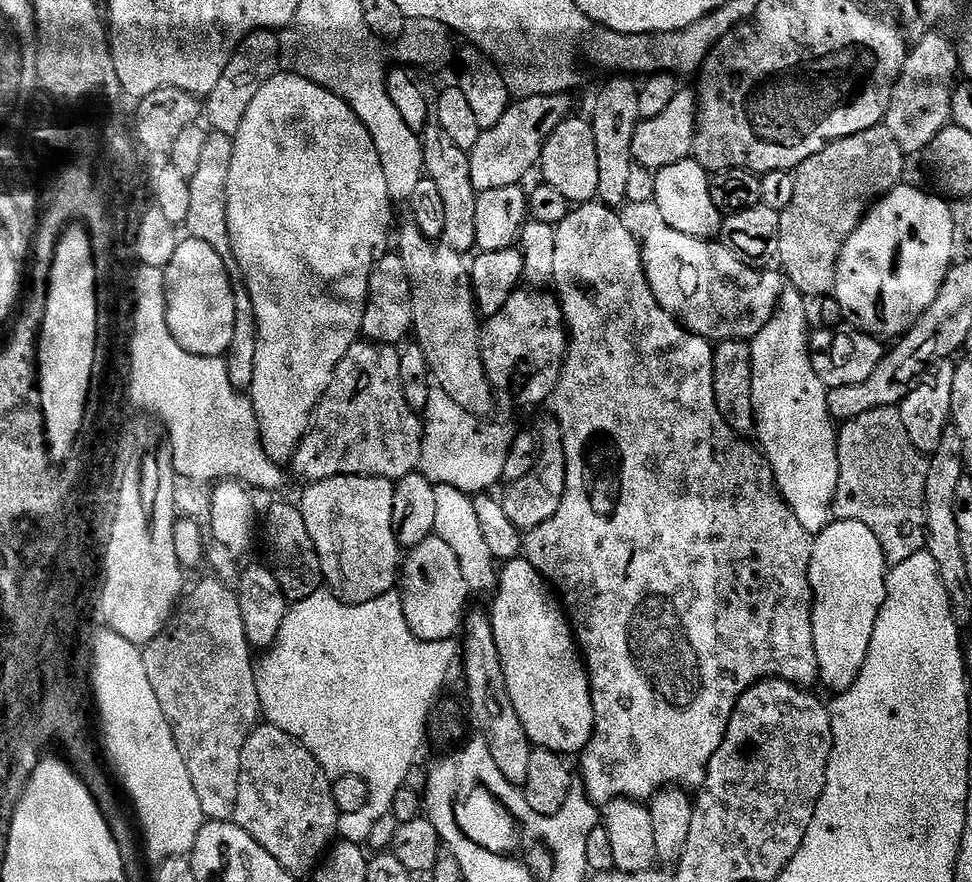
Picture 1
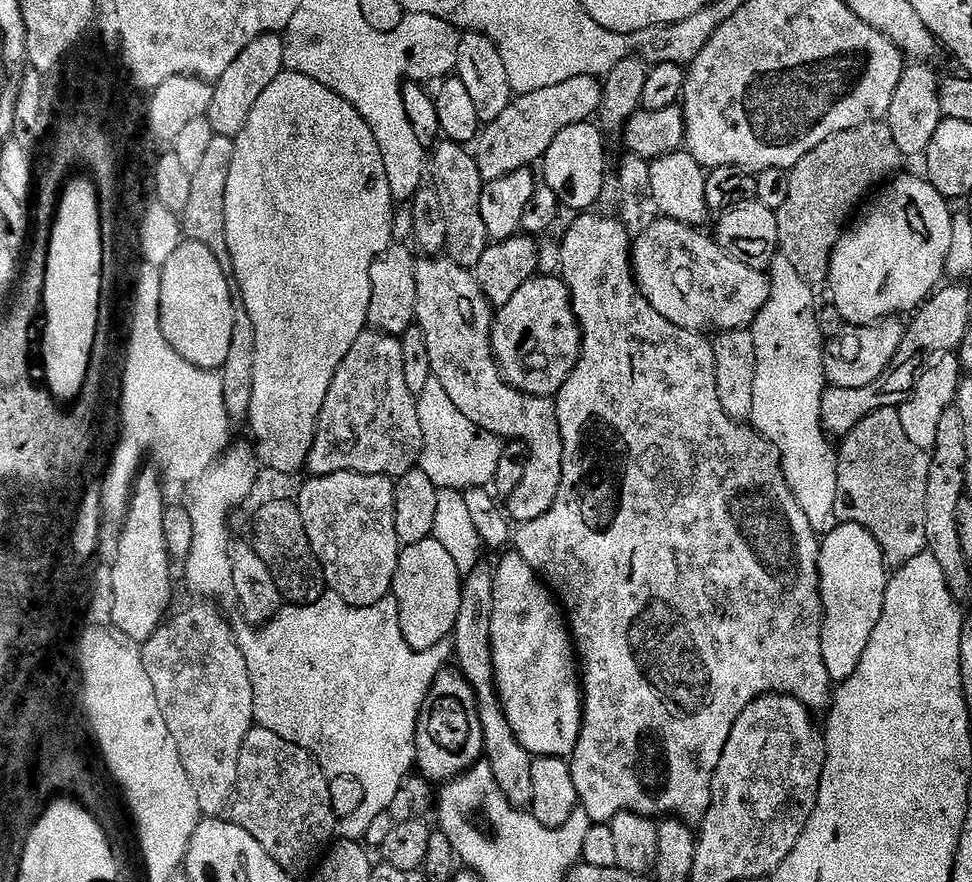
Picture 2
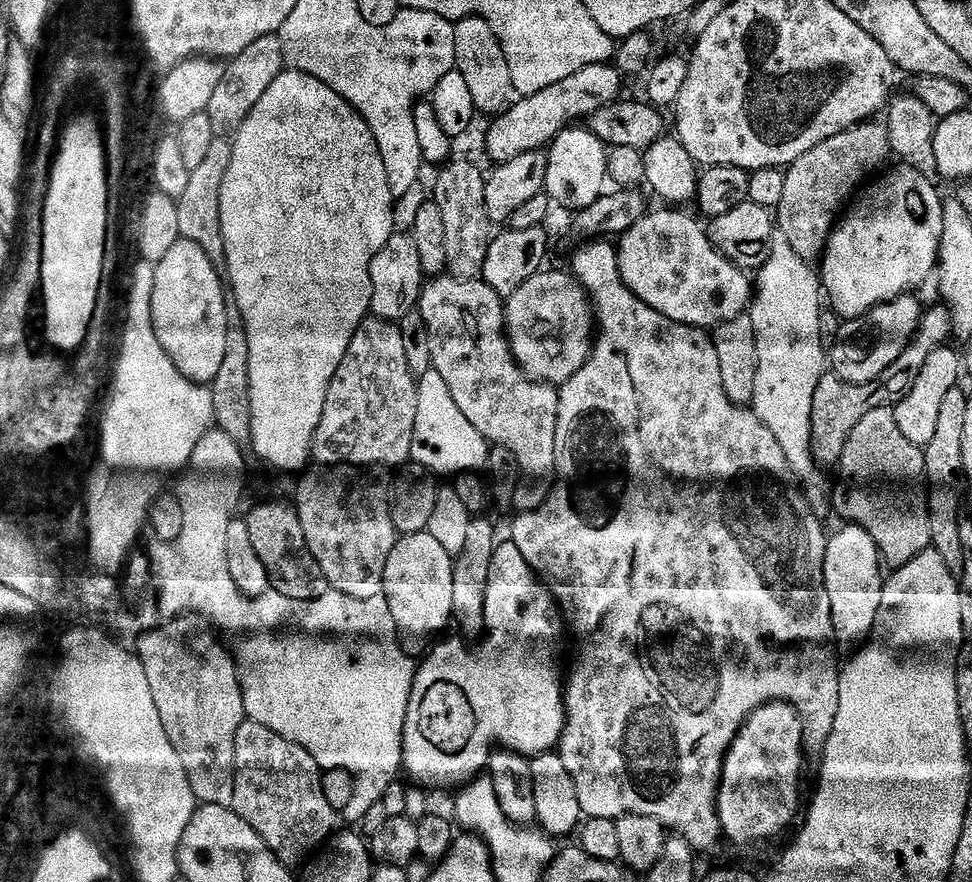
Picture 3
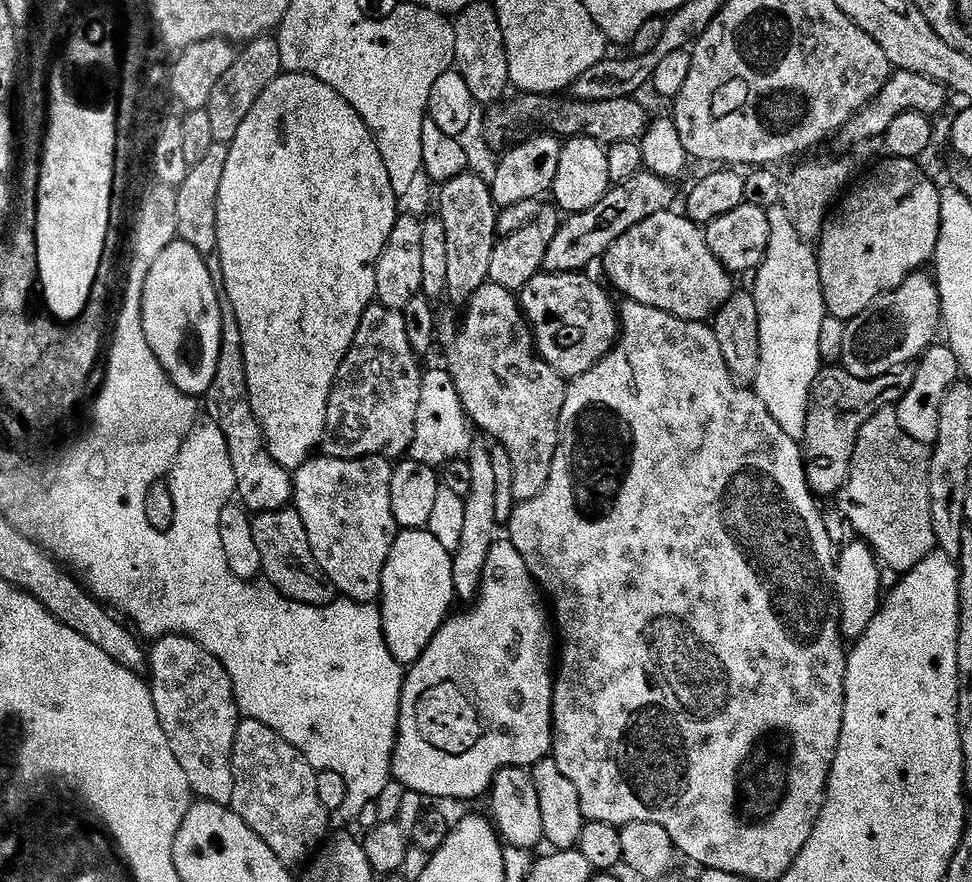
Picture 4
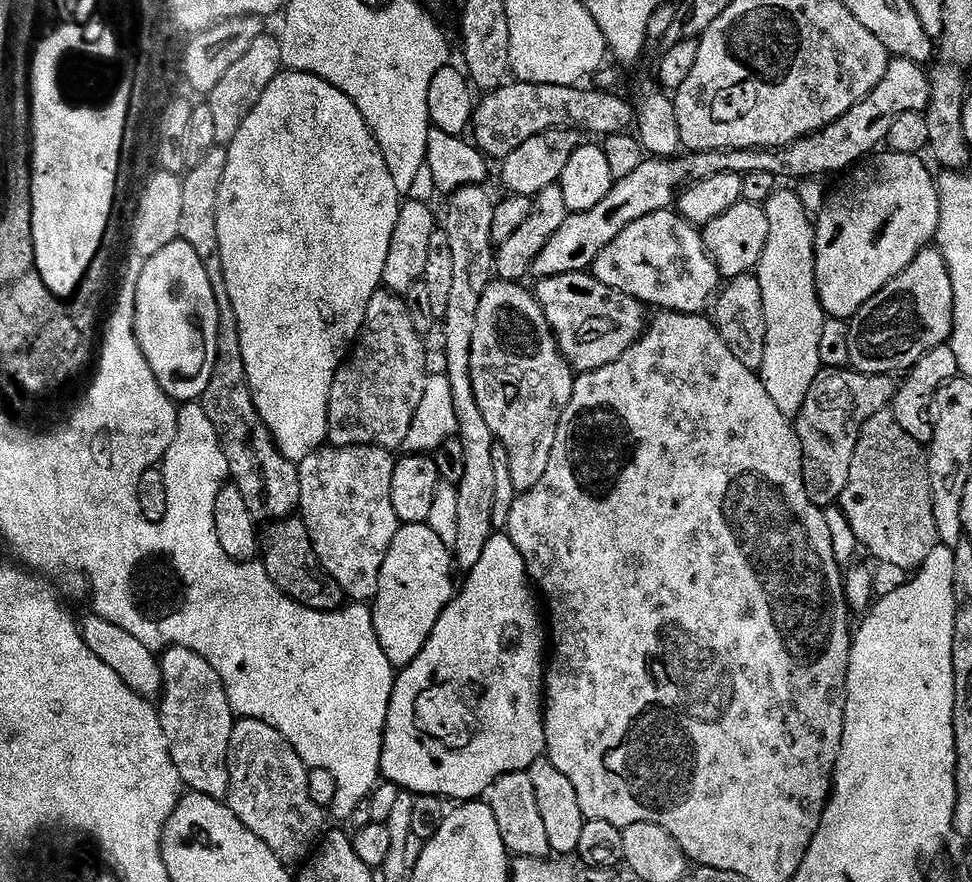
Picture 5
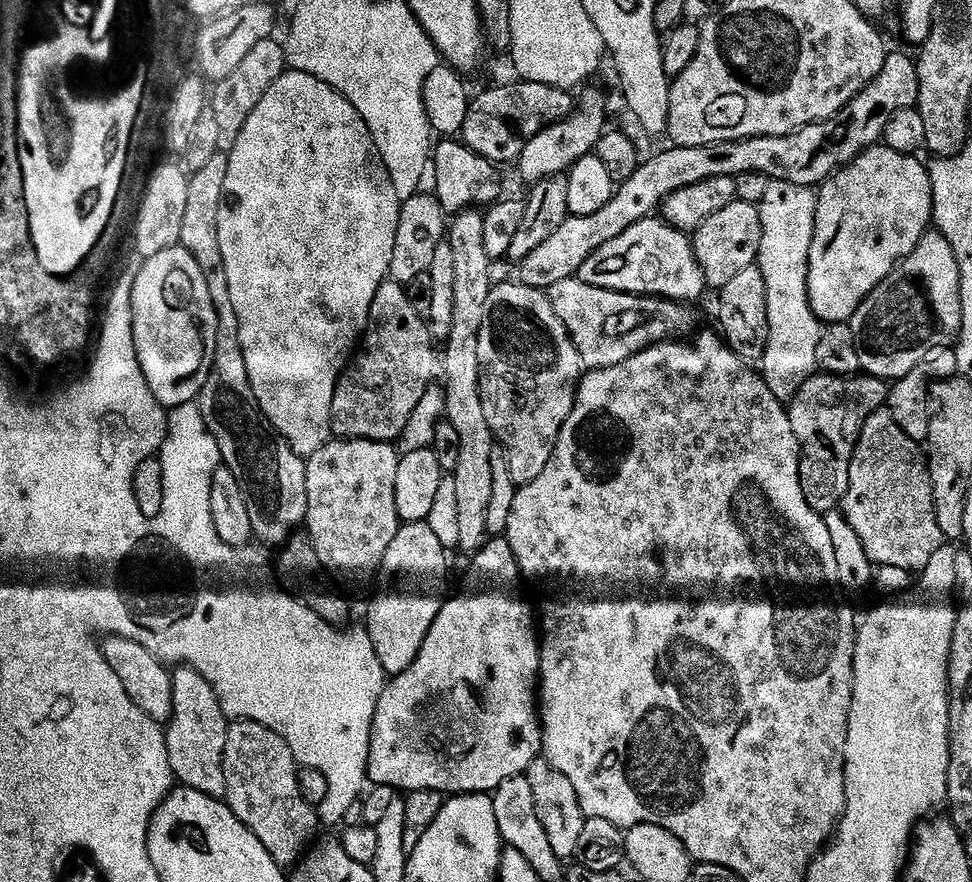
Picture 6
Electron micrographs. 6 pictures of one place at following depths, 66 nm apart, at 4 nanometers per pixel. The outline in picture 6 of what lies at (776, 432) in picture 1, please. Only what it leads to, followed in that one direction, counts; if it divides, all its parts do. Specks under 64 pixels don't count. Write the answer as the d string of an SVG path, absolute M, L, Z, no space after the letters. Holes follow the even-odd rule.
M774 180L766 186L766 198L762 198L758 206L762 218L762 246L756 264L762 270L762 278L766 282L766 318L770 322L770 338L764 351L762 375L766 386L770 386L770 394L774 394L774 398L781 402L791 402L800 387L818 372L816 363L822 321L814 314L808 297L808 263L810 246L814 242L816 197L817 193L806 186Z

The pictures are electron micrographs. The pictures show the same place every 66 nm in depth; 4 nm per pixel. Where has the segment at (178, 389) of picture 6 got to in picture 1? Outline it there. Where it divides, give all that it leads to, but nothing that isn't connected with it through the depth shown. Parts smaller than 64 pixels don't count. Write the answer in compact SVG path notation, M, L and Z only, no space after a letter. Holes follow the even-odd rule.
M191 238L181 239L174 250L174 258L170 258L168 267L164 269L164 293L166 294L166 322L170 326L170 334L186 350L195 356L223 357L227 353L230 342L234 338L234 290L233 277L230 270L218 258L218 254L206 242Z

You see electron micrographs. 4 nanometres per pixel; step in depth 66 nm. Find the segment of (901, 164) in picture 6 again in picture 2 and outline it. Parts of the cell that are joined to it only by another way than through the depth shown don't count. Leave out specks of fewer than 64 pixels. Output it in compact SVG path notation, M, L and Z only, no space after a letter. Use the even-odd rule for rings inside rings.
M897 175L884 188L889 187L865 210L864 217L843 233L836 244L827 283L832 284L831 303L842 314L845 325L875 324L885 318L904 314L900 312L911 313L945 279L954 213L948 209L949 201L923 175L902 175Z

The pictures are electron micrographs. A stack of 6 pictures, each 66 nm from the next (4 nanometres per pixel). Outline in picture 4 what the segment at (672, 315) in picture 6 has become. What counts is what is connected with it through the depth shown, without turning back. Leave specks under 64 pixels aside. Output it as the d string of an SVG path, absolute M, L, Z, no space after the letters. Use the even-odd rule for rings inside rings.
M541 271L539 276L530 278L530 282L526 282L526 286L520 289L518 299L534 329L536 350L559 376L575 378L586 374L615 346L620 334L618 304L608 297L609 289L605 288L595 284L584 272Z

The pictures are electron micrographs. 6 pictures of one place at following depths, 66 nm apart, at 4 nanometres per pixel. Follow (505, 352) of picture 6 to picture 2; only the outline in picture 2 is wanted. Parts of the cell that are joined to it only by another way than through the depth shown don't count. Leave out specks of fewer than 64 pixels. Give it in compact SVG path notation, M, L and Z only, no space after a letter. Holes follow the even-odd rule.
M420 258L416 262L416 324L426 334L426 347L430 350L430 366L435 380L442 382L450 402L470 418L482 430L508 440L521 440L528 446L528 465L522 482L514 489L514 494L506 497L506 512L517 525L542 518L558 498L558 486L562 486L562 434L558 426L555 403L546 396L531 396L512 387L505 380L496 355L492 353L493 305L489 304L475 275L469 269L458 266L447 258Z

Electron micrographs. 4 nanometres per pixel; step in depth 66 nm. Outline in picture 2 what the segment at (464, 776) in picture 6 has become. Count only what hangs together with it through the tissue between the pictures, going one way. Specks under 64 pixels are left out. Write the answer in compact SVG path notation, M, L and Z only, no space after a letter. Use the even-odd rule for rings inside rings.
M514 550L503 553L504 561L495 565L494 575L494 622L492 623L492 657L494 658L494 670L496 671L496 690L500 693L500 701L504 707L506 718L514 730L514 734L526 751L533 756L563 756L571 757L574 746L578 746L578 734L582 730L582 718L584 717L584 694L582 691L582 672L578 667L578 653L572 639L572 633L568 627L566 613L558 603L553 591L547 584L543 583L531 566ZM459 671L439 672L420 708L416 727L416 764L419 771L433 782L447 782L461 772L467 772L484 755L484 735L476 693Z

